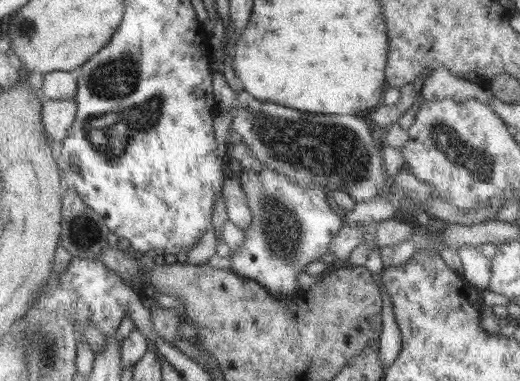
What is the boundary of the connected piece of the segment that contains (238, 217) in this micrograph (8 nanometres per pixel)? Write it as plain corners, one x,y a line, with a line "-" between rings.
227,178
222,188
222,197
228,220
238,228
249,229
253,223
253,213
239,180

